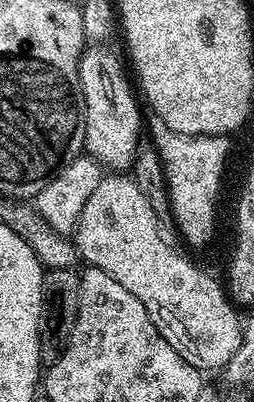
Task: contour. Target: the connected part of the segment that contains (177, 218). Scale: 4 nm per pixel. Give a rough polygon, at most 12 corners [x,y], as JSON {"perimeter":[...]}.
{"perimeter":[[148,120],[183,241],[209,236],[223,136]]}

